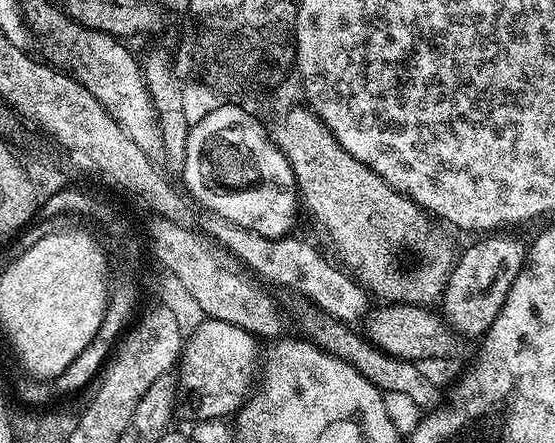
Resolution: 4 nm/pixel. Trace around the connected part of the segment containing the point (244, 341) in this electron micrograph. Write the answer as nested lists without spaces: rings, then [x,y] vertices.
[[[210,319],[200,320],[200,325],[186,338],[183,356],[177,366],[177,380],[182,392],[187,393],[195,408],[195,417],[201,421],[227,419],[238,414],[247,404],[261,373],[261,349],[257,338],[233,323]]]

